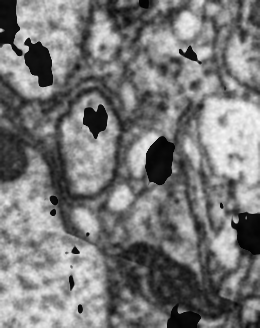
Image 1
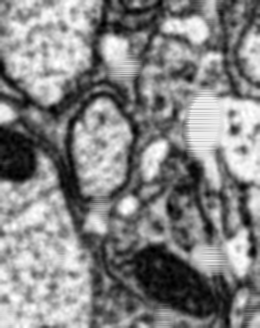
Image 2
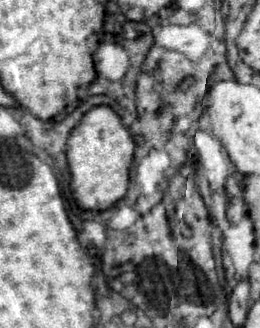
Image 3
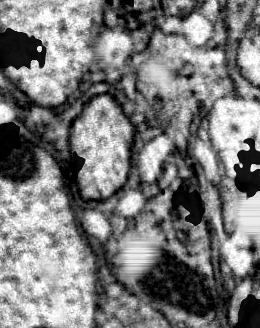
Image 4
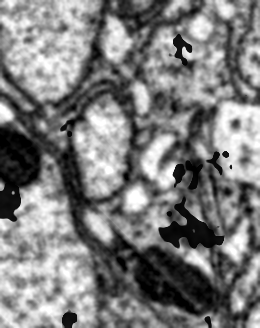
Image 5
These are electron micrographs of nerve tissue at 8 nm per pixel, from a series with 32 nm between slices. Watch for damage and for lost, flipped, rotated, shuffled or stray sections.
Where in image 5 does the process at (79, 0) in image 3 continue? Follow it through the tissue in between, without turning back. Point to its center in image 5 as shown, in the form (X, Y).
(51, 7)

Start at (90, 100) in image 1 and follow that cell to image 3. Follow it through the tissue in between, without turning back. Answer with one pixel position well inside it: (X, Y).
(101, 148)

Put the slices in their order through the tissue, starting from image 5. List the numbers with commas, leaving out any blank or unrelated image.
5, 1, 4, 2, 3

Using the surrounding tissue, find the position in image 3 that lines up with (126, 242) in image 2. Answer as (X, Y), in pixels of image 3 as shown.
(125, 253)

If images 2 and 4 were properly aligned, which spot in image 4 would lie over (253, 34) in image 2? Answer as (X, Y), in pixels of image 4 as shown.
(253, 34)

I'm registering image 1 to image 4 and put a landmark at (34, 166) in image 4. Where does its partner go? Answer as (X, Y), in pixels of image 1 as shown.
(22, 163)

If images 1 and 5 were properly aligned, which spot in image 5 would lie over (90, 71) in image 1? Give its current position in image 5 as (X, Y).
(102, 74)

